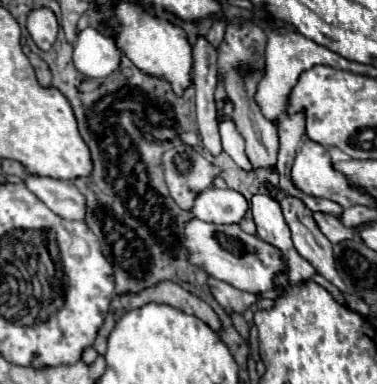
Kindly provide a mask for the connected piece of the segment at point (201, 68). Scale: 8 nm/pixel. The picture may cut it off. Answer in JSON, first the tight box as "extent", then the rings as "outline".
{"extent":[194,36,222,154],"outline":[[[198,36],[194,44],[196,114],[204,148],[208,148],[212,154],[222,152],[216,120],[216,104],[214,104],[216,80],[218,80],[218,52],[204,36]]]}

